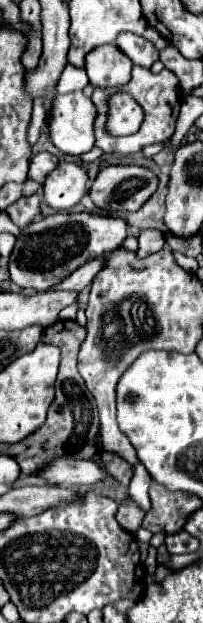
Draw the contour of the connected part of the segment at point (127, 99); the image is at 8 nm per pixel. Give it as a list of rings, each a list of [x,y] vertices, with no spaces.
[[[119,91],[111,95],[108,100],[109,112],[107,113],[107,133],[111,137],[133,135],[139,123],[143,123],[145,111],[129,93]]]

